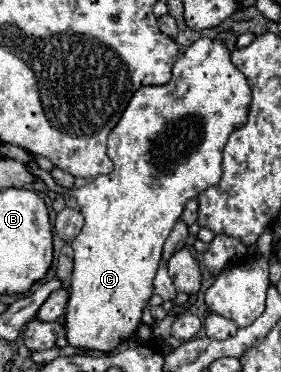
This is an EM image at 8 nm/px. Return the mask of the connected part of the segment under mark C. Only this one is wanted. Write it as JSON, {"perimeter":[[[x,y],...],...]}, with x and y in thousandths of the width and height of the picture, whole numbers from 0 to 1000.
{"perimeter":[[[712,102],[698,108],[655,145],[641,161],[626,161],[619,183],[612,183],[612,210],[591,231],[512,231],[498,237],[470,269],[456,274],[427,328],[413,333],[413,344],[391,355],[384,366],[384,419],[399,425],[406,435],[406,457],[377,473],[349,473],[335,478],[320,495],[306,495],[299,505],[270,505],[270,511],[242,511],[206,500],[174,462],[149,457],[128,438],[96,438],[93,444],[128,478],[153,492],[189,516],[210,522],[238,522],[263,527],[278,538],[278,554],[285,554],[285,570],[299,581],[299,613],[292,624],[263,640],[256,651],[256,667],[263,667],[263,737],[256,737],[249,772],[246,772],[246,806],[242,828],[235,828],[235,860],[228,860],[228,882],[235,882],[235,914],[249,930],[263,935],[292,935],[292,941],[320,941],[320,946],[370,946],[370,952],[391,952],[406,946],[434,919],[463,914],[477,903],[477,892],[491,887],[498,876],[498,860],[505,860],[505,833],[512,823],[527,817],[534,796],[548,790],[548,737],[562,726],[562,710],[569,710],[569,694],[577,694],[577,661],[584,661],[584,645],[598,640],[598,629],[612,624],[612,613],[626,608],[626,597],[641,591],[641,575],[655,565],[655,548],[676,538],[676,532],[705,532],[712,516],[726,516],[733,505],[762,500],[783,489],[783,473],[790,473],[790,403],[811,382],[811,366],[819,355],[840,344],[840,333],[868,333],[875,323],[875,301],[883,301],[883,280],[890,280],[897,258],[890,258],[890,237],[883,237],[883,220],[875,220],[875,204],[833,183],[833,172],[819,167],[819,140],[797,129],[797,118],[783,108],[747,108],[747,102]]]}

